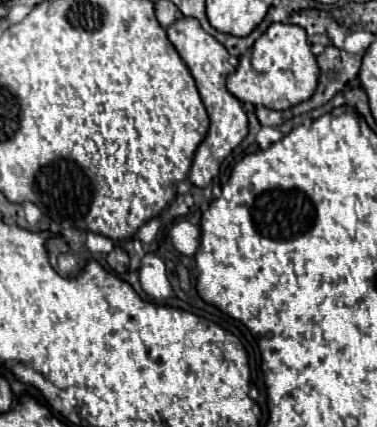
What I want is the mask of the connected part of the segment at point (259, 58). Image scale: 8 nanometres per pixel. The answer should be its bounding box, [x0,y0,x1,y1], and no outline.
[227,24,319,110]

